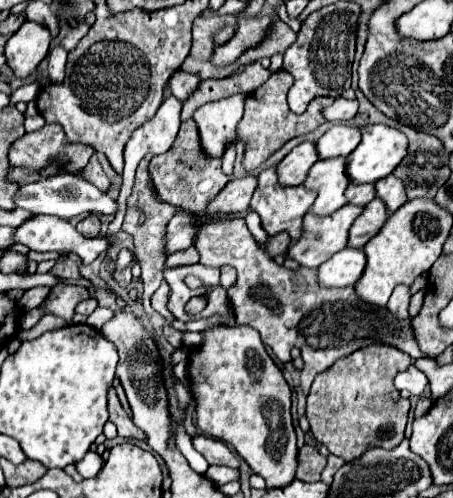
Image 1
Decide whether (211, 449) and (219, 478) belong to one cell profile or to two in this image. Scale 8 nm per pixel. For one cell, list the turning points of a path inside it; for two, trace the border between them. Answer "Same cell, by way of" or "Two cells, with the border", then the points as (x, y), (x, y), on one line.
Two cells, with the border (210, 465), (221, 465), (228, 466), (229, 468), (239, 469)

